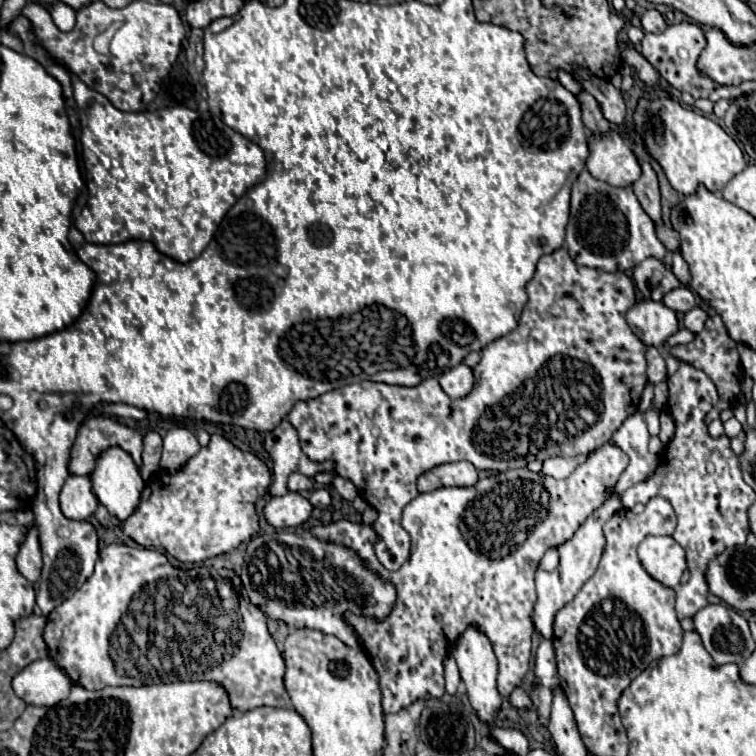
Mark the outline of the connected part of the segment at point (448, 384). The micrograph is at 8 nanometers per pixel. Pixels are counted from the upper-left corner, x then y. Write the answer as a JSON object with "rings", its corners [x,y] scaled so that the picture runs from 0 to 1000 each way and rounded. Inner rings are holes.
{"rings":[[[606,481],[598,492],[582,497],[582,511],[595,526],[614,526],[627,511],[627,492],[616,481]]]}

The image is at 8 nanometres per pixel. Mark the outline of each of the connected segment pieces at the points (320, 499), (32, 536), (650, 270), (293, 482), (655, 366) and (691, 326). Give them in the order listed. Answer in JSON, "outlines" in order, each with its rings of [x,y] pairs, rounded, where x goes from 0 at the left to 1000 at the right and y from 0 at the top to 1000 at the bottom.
{"outlines":[[[[421,646],[421,648],[410,651],[407,661],[415,667],[415,671],[431,675],[437,669],[437,651],[431,646]]],[[[48,696],[37,704],[32,720],[26,722],[26,730],[21,735],[21,749],[24,749],[26,759],[34,767],[48,770],[53,765],[53,757],[56,757],[56,730],[53,730],[53,717],[50,717]]],[[[854,341],[836,357],[839,373],[852,394],[873,399],[881,386],[899,378],[899,370],[870,341]]],[[[386,627],[386,630],[381,630],[381,648],[386,648],[386,651],[413,648],[413,632],[407,632],[402,627]]],[[[860,458],[857,466],[854,466],[854,476],[857,476],[857,503],[862,508],[870,508],[870,505],[881,503],[884,489],[881,489],[881,479],[878,479],[873,463],[865,460],[865,458]]],[[[915,407],[913,413],[907,413],[907,421],[905,421],[905,431],[915,439],[926,439],[931,434],[931,426],[934,426],[934,413],[929,407]]]]}

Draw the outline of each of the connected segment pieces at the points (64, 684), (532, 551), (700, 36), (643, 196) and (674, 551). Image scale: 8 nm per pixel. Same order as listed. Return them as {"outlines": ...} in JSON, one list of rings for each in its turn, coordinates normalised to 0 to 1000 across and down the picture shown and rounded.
{"outlines":[[[[56,870],[24,889],[16,899],[16,910],[34,931],[71,934],[90,923],[95,902],[69,870]]],[[[802,585],[799,590],[788,593],[775,611],[765,614],[749,635],[735,635],[717,627],[717,635],[712,638],[712,627],[701,622],[669,622],[632,635],[624,646],[579,646],[574,651],[553,653],[534,672],[532,696],[545,709],[545,725],[540,741],[524,757],[511,754],[497,741],[495,720],[500,717],[500,709],[492,701],[492,696],[450,688],[413,698],[418,712],[439,714],[474,730],[474,735],[487,746],[487,751],[497,754],[503,762],[508,762],[508,767],[524,772],[526,778],[526,799],[519,815],[513,815],[513,820],[497,823],[481,815],[458,815],[460,823],[471,831],[476,852],[503,894],[505,937],[511,944],[521,944],[553,923],[582,923],[590,915],[585,873],[593,865],[601,847],[614,833],[614,828],[624,823],[630,823],[643,836],[653,854],[653,865],[661,876],[661,921],[672,923],[677,918],[677,913],[690,902],[701,884],[701,847],[706,836],[704,804],[709,796],[706,757],[712,751],[712,743],[717,741],[725,725],[741,722],[749,714],[754,714],[759,704],[772,693],[772,688],[788,672],[796,669],[796,664],[807,656],[817,630],[825,624],[828,616],[831,603],[817,590]]],[[[913,29],[889,32],[878,42],[870,42],[870,45],[854,42],[847,56],[849,74],[870,93],[870,98],[899,122],[913,122],[918,130],[937,130],[950,114],[950,111],[942,111],[942,106],[931,103],[921,90],[921,79],[929,66],[931,66],[931,42],[926,40],[926,34],[913,32]]],[[[854,214],[849,217],[849,235],[836,246],[844,267],[849,270],[852,280],[865,291],[865,296],[876,294],[876,275],[873,275],[873,254],[870,254],[870,238],[868,230],[862,225],[862,220],[857,220]]],[[[854,709],[844,722],[844,738],[862,765],[886,778],[897,775],[907,754],[907,730],[889,709]]]]}

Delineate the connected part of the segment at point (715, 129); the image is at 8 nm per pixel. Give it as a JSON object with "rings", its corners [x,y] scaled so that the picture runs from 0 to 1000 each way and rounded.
{"rings":[[[847,130],[836,161],[839,172],[852,185],[857,204],[876,220],[894,254],[910,259],[923,249],[923,243],[931,243],[939,254],[952,254],[968,233],[987,222],[979,193],[955,172],[952,164],[915,143],[905,143],[889,130]]]}

